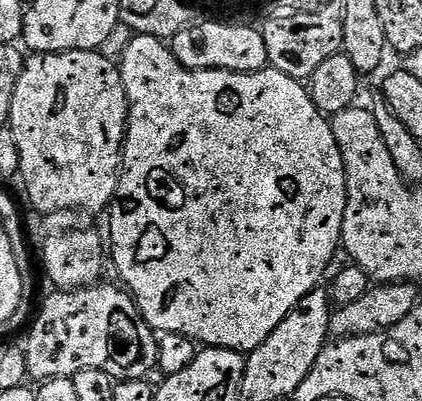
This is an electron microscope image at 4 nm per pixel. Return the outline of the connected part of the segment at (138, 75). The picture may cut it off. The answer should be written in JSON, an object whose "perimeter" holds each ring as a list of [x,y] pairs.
{"perimeter":[[[134,35],[132,42],[127,46],[124,56],[119,61],[121,69],[121,77],[125,83],[125,96],[129,99],[129,127],[125,129],[125,147],[121,154],[121,170],[117,182],[116,197],[108,209],[109,216],[109,236],[107,232],[107,240],[113,243],[113,252],[111,248],[111,264],[117,267],[117,272],[122,276],[124,287],[128,289],[134,300],[137,301],[137,309],[140,310],[143,319],[149,323],[149,327],[154,333],[164,334],[183,334],[187,338],[191,338],[198,345],[208,346],[210,348],[226,348],[232,352],[248,354],[254,352],[259,345],[275,330],[275,326],[279,326],[279,322],[283,322],[283,318],[287,318],[287,314],[291,314],[291,310],[298,304],[308,292],[312,292],[314,288],[322,283],[321,279],[325,276],[325,271],[329,268],[329,263],[333,260],[333,255],[339,252],[342,247],[341,231],[343,230],[343,222],[345,221],[345,207],[347,206],[347,186],[345,185],[345,165],[343,164],[343,154],[339,150],[339,142],[335,142],[335,134],[333,133],[332,123],[318,110],[313,101],[313,96],[305,89],[306,85],[302,81],[291,78],[287,74],[283,74],[273,67],[264,68],[261,72],[224,72],[223,70],[215,70],[208,68],[202,72],[195,72],[191,68],[184,68],[182,64],[175,58],[172,47],[168,43],[165,44],[161,40],[156,40],[153,36]]]}

